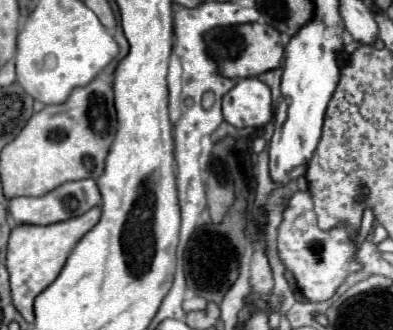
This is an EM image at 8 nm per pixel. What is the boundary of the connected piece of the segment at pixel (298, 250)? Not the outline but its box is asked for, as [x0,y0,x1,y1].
[277,190,361,302]

